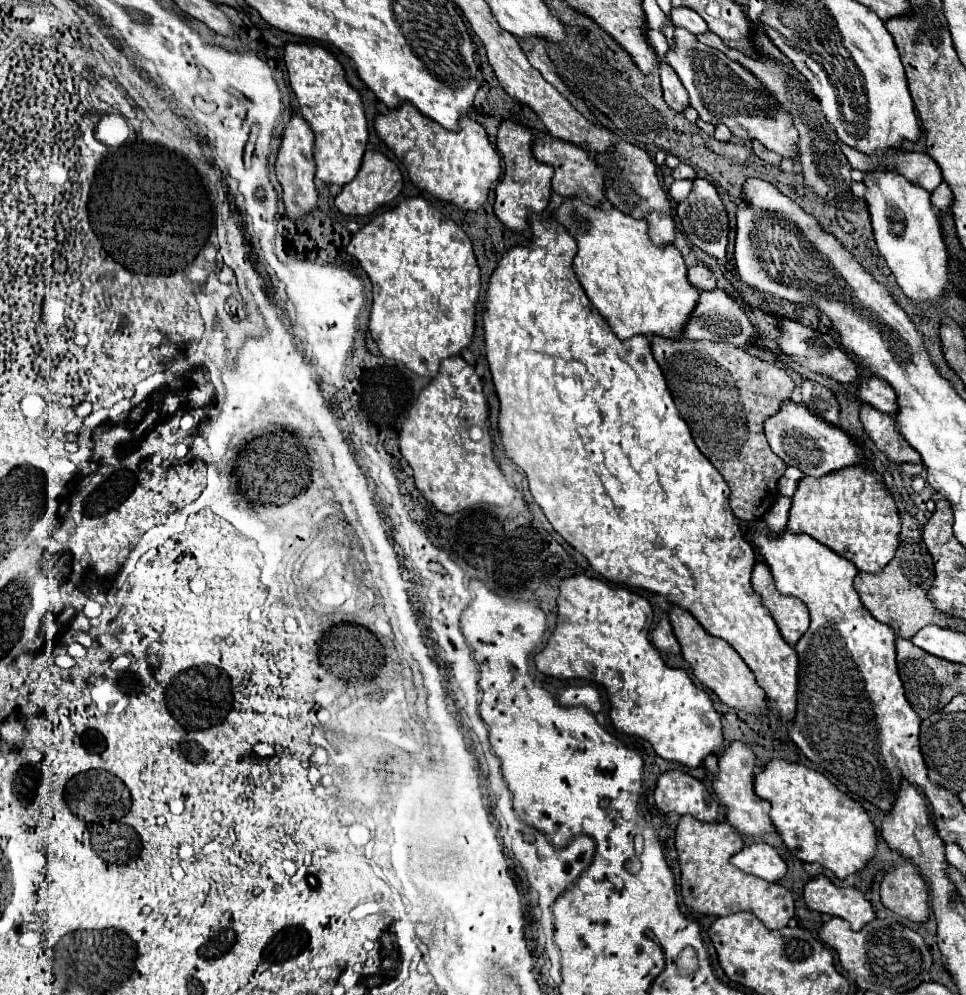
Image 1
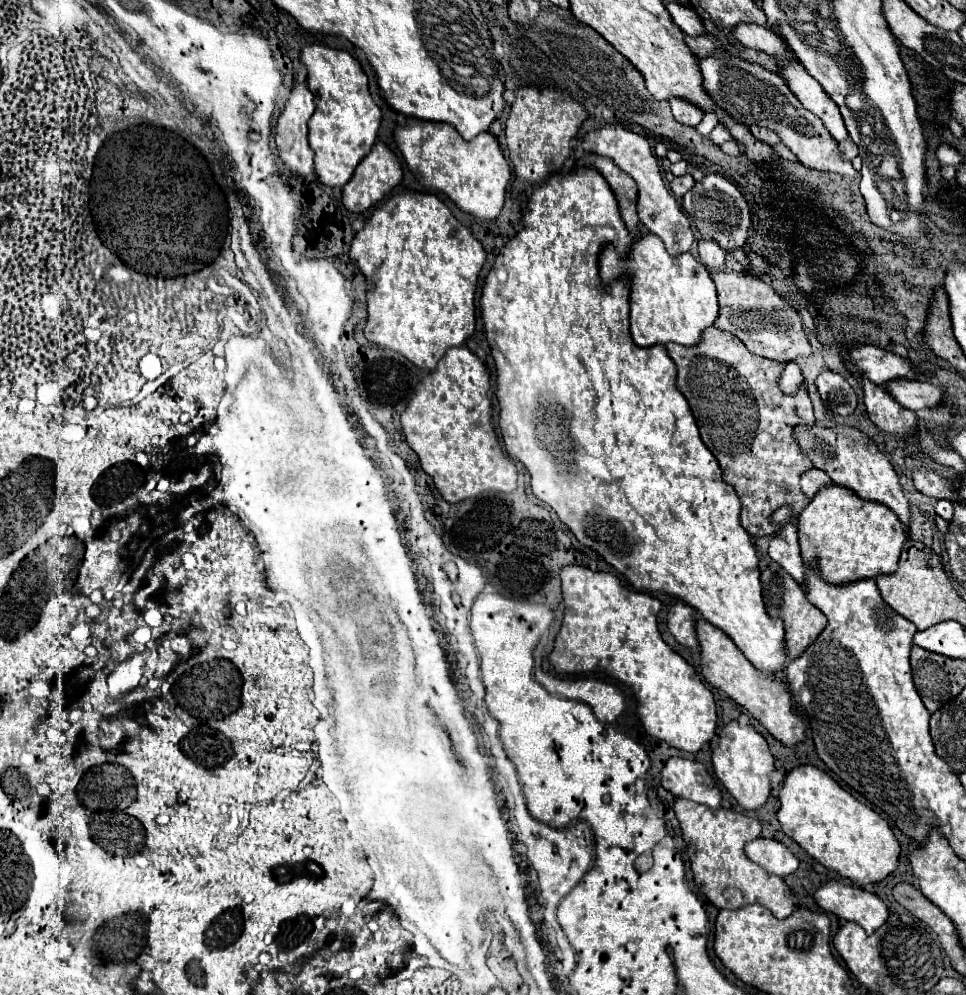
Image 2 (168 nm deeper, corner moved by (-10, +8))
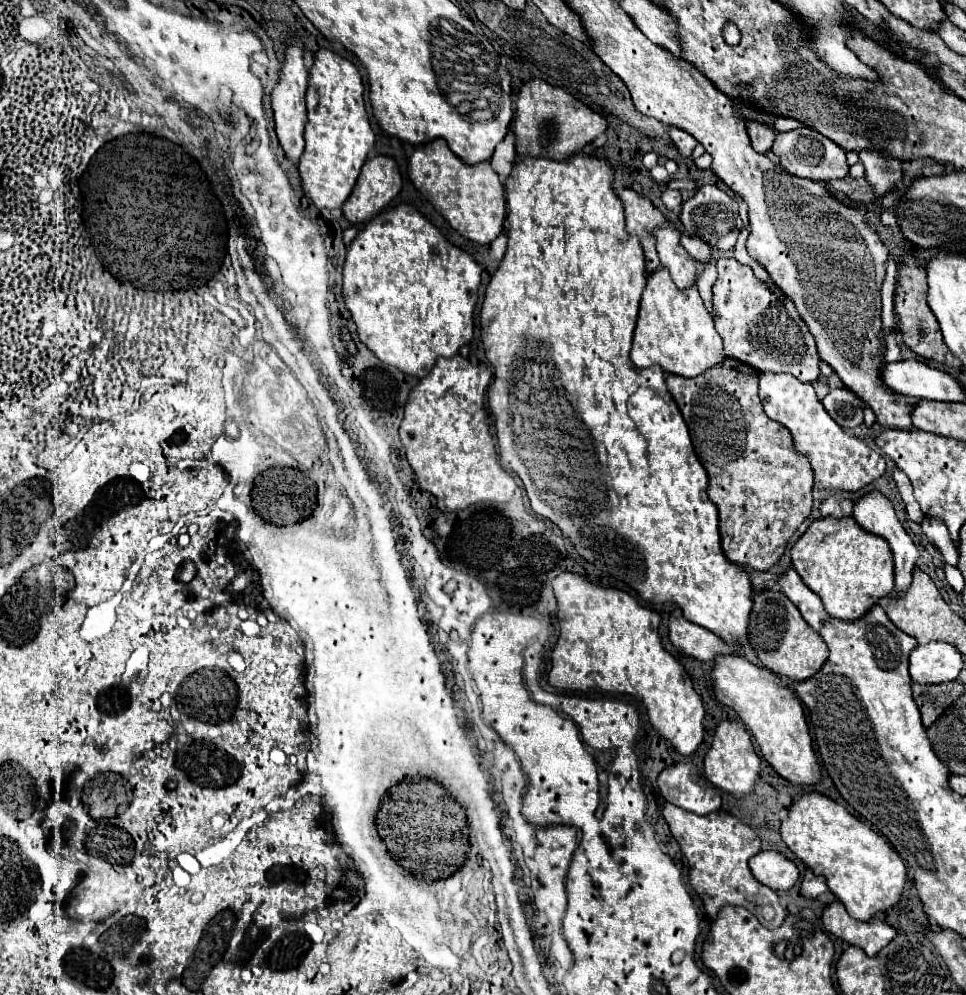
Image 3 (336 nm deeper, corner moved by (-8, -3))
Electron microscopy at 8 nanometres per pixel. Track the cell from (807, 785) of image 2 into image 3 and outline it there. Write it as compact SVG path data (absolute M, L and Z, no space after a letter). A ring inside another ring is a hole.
M818 791L804 793L788 807L788 815L780 825L780 835L804 865L826 879L830 891L846 905L852 917L866 921L898 903L906 881L904 861L882 835L850 815L834 799Z

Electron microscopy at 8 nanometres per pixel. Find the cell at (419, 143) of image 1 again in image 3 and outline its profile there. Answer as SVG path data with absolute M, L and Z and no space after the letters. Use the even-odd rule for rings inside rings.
M434 139L414 149L412 157L408 159L408 175L416 189L430 199L436 211L444 215L462 237L488 245L502 233L506 219L504 185L488 161L466 165L450 151L444 139Z

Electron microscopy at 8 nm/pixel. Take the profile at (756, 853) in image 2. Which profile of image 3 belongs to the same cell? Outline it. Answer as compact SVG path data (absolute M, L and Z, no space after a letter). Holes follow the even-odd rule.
M760 851L748 865L752 875L774 891L788 891L798 881L798 867L778 851Z

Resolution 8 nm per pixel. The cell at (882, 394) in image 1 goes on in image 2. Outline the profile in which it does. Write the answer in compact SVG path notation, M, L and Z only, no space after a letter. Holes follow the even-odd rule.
M894 380L888 382L886 388L904 408L910 408L914 412L918 412L920 408L940 406L944 396L944 390L940 386L920 380Z

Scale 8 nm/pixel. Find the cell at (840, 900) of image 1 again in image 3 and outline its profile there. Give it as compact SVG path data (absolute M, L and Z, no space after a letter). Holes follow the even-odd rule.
M840 901L824 907L822 923L826 931L840 937L842 941L848 941L850 945L864 949L870 957L874 957L882 947L886 947L886 943L896 937L896 929L884 919L872 917L868 921L858 921L846 911Z

